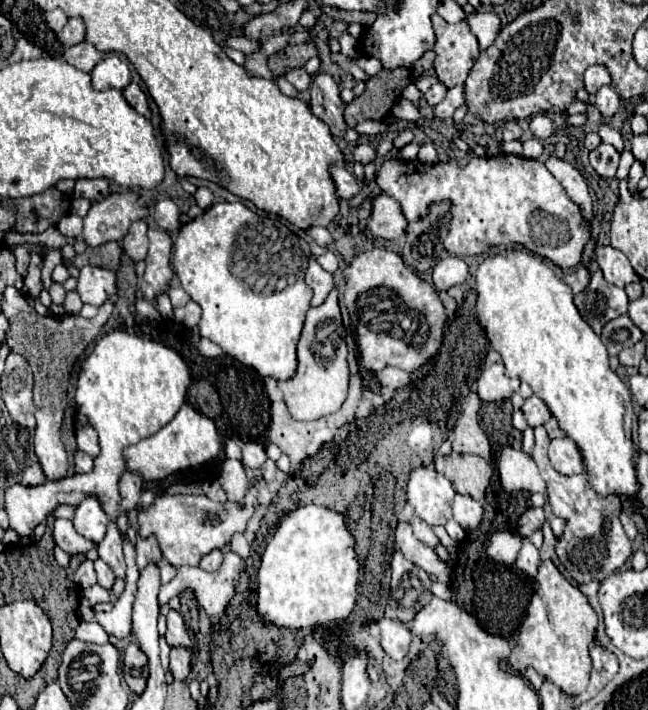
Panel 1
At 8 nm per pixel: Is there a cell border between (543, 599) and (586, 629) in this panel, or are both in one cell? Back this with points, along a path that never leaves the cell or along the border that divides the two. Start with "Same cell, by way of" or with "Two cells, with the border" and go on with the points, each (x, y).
Same cell, by way of (557, 622)

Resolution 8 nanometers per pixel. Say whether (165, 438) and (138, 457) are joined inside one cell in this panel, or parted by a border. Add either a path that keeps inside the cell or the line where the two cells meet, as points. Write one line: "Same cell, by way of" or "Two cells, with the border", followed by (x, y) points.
Same cell, by way of (148, 451)

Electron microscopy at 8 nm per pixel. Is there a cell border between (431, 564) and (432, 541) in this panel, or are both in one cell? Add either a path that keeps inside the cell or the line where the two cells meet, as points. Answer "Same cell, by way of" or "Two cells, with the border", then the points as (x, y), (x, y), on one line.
Two cells, with the border (407, 519), (411, 523), (416, 539), (418, 539), (418, 541), (421, 541), (424, 545), (426, 545), (426, 547), (430, 547), (430, 549), (435, 550)

